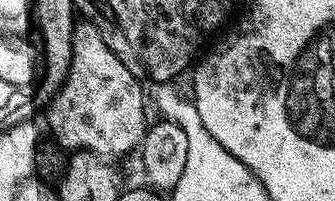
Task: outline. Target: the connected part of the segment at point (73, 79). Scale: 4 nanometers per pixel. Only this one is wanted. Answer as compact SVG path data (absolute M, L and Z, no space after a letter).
M83 19L77 20L72 26L68 77L46 109L51 140L65 151L95 153L101 159L120 157L132 148L133 152L143 142L146 128L144 89L145 86L126 71L126 63L106 47L106 39L102 39L98 27Z

